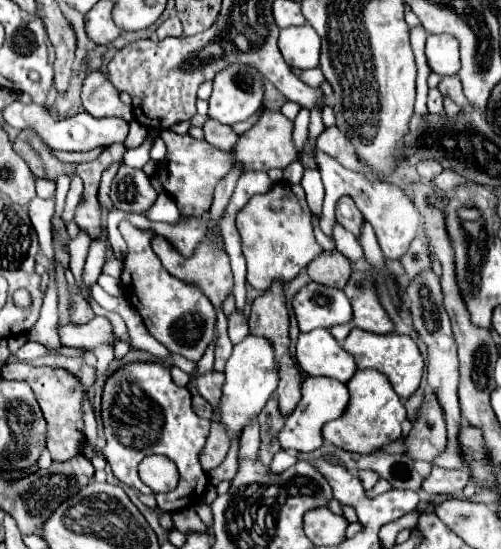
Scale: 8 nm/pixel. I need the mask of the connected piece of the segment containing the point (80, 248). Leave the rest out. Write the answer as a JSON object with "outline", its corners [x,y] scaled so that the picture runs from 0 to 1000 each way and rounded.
{"outline":[[[160,423],[144,441],[140,441],[140,492],[148,499],[148,510],[156,517],[160,528],[172,528],[168,514],[164,514],[164,481],[172,474],[176,463],[176,448],[180,448],[180,430],[172,423]]]}

